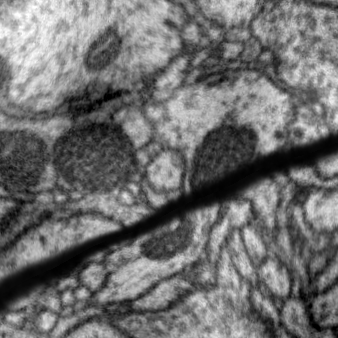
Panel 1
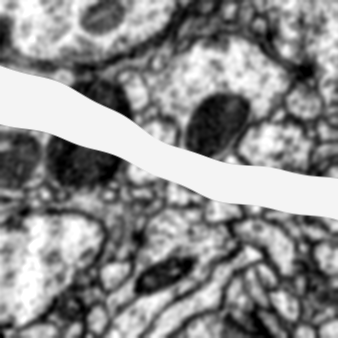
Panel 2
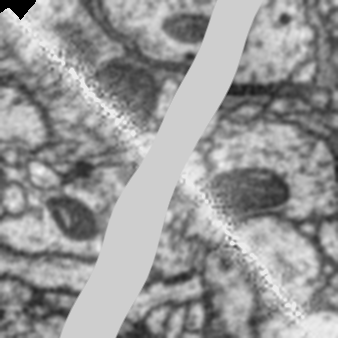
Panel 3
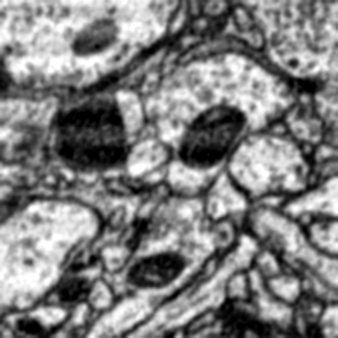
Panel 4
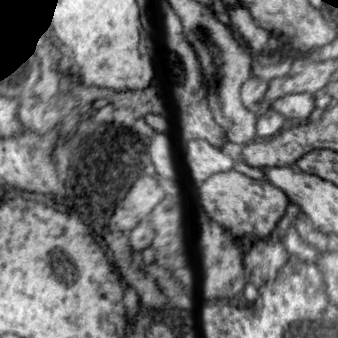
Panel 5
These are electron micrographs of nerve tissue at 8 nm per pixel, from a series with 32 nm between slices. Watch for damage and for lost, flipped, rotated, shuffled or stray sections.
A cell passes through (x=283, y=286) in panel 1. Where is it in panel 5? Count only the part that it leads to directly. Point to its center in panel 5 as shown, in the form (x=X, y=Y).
(x=294, y=105)

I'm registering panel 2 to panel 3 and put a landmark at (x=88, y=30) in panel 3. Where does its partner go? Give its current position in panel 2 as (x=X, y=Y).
(x=8, y=132)

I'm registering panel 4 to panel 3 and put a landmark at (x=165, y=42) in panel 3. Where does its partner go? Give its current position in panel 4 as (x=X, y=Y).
(x=88, y=63)

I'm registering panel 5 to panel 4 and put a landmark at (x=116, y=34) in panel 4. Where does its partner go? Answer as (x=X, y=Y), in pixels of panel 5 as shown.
(x=80, y=277)

